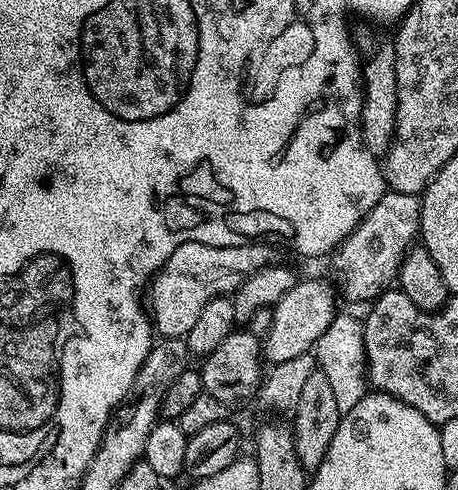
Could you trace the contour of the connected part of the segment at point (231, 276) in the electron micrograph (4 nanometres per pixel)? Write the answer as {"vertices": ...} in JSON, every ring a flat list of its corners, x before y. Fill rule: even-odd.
{"vertices":[[244,241,237,245,233,245,232,247,210,247,204,243,186,243,177,249,173,249,173,253,167,258,165,265,159,268,149,287,149,292,151,291,151,307,149,303,149,315,153,320,154,334,164,339,184,338,189,333,189,329,193,329,193,324,197,322,197,317,201,317,201,309,205,309,205,305,209,305,211,299,230,296,243,284,243,280,246,279,248,275,252,275,256,267,265,267,272,262,271,251,266,247,267,245,268,244,263,241]]}

